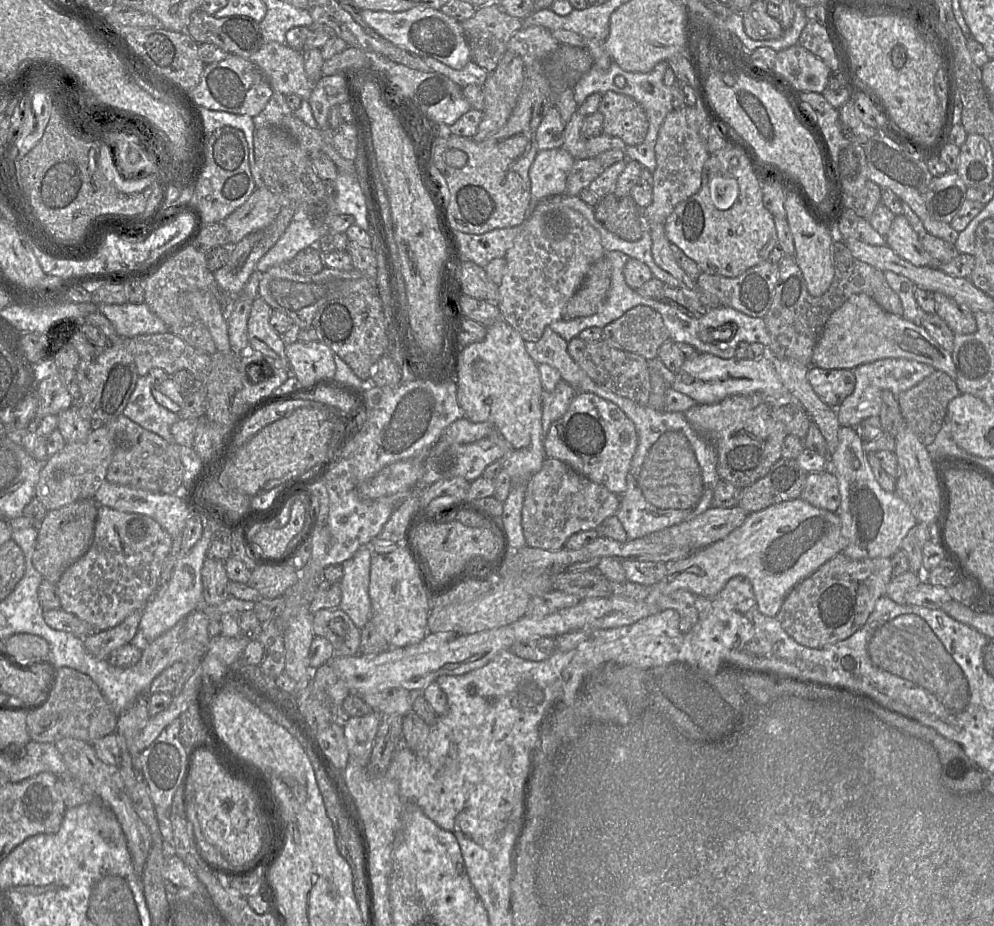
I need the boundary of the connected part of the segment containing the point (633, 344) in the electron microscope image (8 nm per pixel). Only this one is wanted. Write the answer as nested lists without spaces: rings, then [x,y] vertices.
[[[635,306],[607,324],[602,338],[614,348],[636,353],[646,360],[657,358],[659,348],[670,339],[662,316],[648,306]]]

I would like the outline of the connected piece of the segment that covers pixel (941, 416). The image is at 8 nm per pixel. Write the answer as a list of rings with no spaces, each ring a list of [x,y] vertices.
[[[935,370],[917,385],[897,396],[905,422],[926,447],[934,441],[941,429],[945,421],[949,402],[959,394],[955,380],[950,378],[945,372]]]

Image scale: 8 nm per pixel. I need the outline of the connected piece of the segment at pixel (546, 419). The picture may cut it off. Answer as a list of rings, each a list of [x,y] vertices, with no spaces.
[[[561,379],[553,391],[542,391],[542,430],[543,443],[553,422],[561,418],[568,410],[576,396],[575,389]]]

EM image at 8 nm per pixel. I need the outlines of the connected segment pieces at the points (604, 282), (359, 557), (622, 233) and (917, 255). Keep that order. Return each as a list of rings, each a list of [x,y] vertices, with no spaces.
[[[604,257],[589,269],[581,286],[567,302],[561,320],[595,314],[603,305],[611,285],[611,265]]]
[[[362,545],[342,563],[343,576],[340,581],[339,608],[351,618],[360,630],[371,619],[369,597],[371,556],[370,546]]]
[[[609,193],[599,199],[594,213],[607,230],[626,241],[639,240],[646,227],[642,210],[630,195]]]
[[[902,214],[895,215],[885,239],[897,255],[916,266],[937,267],[942,264],[925,250],[919,235]]]

